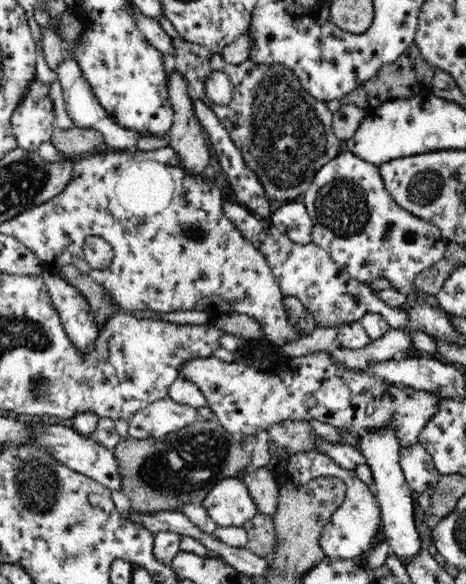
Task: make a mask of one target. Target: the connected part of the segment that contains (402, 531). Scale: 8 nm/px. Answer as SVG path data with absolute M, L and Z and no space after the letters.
M392 429L370 431L360 439L360 451L373 474L373 491L380 507L385 540L391 551L406 564L412 556L418 554L418 550L422 548L422 542L414 523L416 508L412 500L413 491L409 488L402 467L399 465L401 450L398 438Z

